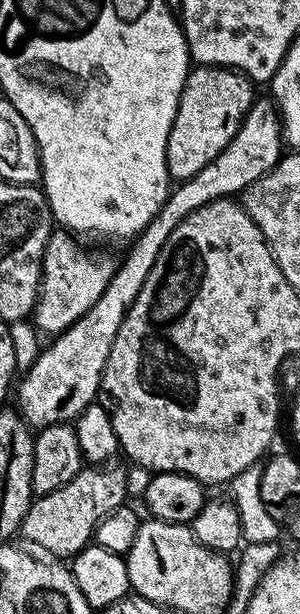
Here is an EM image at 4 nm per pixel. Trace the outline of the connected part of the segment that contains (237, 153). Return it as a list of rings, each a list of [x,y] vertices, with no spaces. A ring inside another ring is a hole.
[[[257,98],[252,108],[246,113],[238,133],[194,177],[183,180],[173,186],[168,193],[168,200],[154,213],[150,225],[142,229],[136,238],[131,240],[128,252],[116,265],[116,271],[110,277],[102,297],[94,301],[94,305],[70,329],[55,336],[52,343],[32,363],[32,368],[24,375],[20,383],[20,392],[16,399],[18,410],[24,416],[29,428],[39,429],[55,423],[72,423],[79,419],[92,403],[97,402],[101,394],[100,379],[104,376],[106,357],[110,357],[110,345],[114,345],[114,337],[118,337],[118,329],[146,277],[150,277],[150,269],[154,269],[154,261],[158,261],[158,253],[162,253],[162,245],[166,245],[166,237],[190,213],[202,209],[202,205],[213,203],[215,199],[226,199],[243,192],[254,181],[272,170],[282,158],[282,120],[278,108],[271,98]],[[237,191],[237,193],[235,192]],[[96,394],[98,396],[96,396]]]

